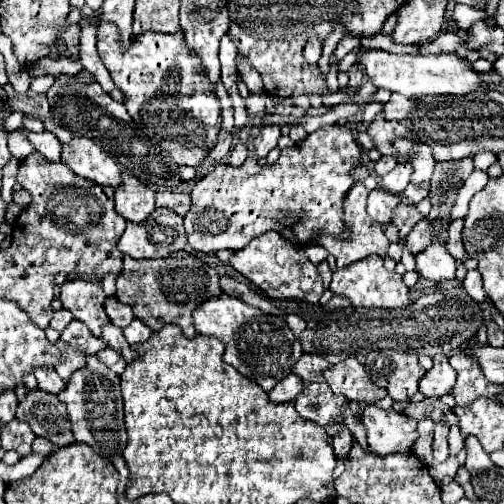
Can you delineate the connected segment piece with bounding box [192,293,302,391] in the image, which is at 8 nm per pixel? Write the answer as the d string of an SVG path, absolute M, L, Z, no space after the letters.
M226 293L210 297L194 311L192 317L200 335L210 335L224 343L224 361L266 391L272 391L280 379L290 375L294 363L302 355L300 341L280 315L268 315L258 307L246 305L238 297Z

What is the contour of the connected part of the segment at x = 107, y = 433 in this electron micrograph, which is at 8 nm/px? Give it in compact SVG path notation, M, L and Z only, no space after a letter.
M88 355L86 365L68 379L66 389L58 397L68 407L76 441L94 447L106 459L122 455L128 443L128 433L124 427L124 403L120 393L120 377L114 371L110 371L96 355Z

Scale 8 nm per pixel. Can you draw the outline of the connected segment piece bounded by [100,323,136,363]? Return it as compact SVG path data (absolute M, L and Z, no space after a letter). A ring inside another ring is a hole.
M112 323L106 325L104 331L102 331L102 335L100 335L100 339L102 339L106 345L114 347L114 351L118 351L127 363L130 363L130 361L136 357L134 349L126 341L124 335L122 335L122 329L120 329L120 327L114 327Z

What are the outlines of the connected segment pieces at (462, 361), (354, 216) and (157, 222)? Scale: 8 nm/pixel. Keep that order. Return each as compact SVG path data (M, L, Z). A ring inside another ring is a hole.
M458 351L456 355L450 357L450 365L456 369L458 379L454 389L450 391L456 399L456 405L464 407L466 403L474 401L476 397L490 397L496 399L498 393L502 391L502 387L486 381L478 361L468 355L468 351Z
M356 183L350 189L350 195L346 197L346 203L344 203L344 219L346 219L346 225L348 225L348 231L350 231L350 239L348 241L330 239L330 235L322 235L322 239L320 239L322 247L326 247L336 257L336 265L338 267L348 267L350 263L360 261L360 259L370 257L370 255L386 257L386 251L388 251L390 241L386 239L382 225L376 223L376 221L372 221L368 217L368 213L366 213L366 197L368 197L368 189L362 183Z
M154 209L142 223L128 223L118 249L134 259L160 259L186 247L182 217L170 209Z

